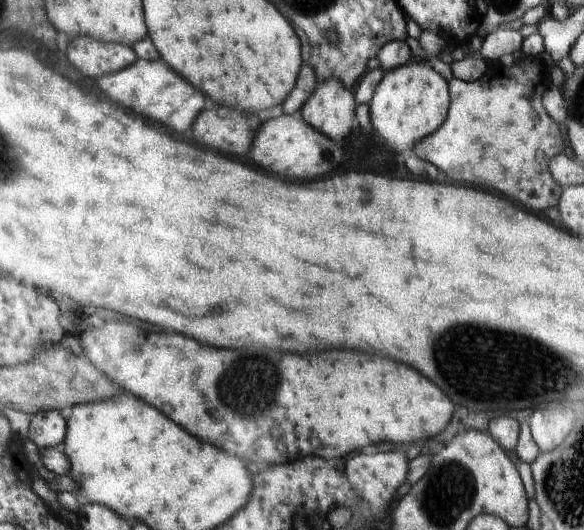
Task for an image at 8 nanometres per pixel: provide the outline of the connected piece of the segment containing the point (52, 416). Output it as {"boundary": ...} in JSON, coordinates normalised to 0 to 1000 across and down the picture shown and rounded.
{"boundary":[[[67,775],[51,787],[46,826],[67,847],[101,842],[115,819],[116,804],[111,804],[111,792],[101,775]]]}

